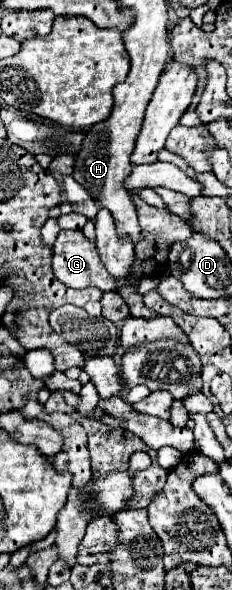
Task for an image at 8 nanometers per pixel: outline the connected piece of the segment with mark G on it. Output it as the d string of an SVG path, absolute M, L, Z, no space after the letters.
M66 230L58 234L54 244L52 270L54 276L68 288L94 286L102 292L110 292L118 286L118 282L100 262L96 246L86 240L80 230Z

